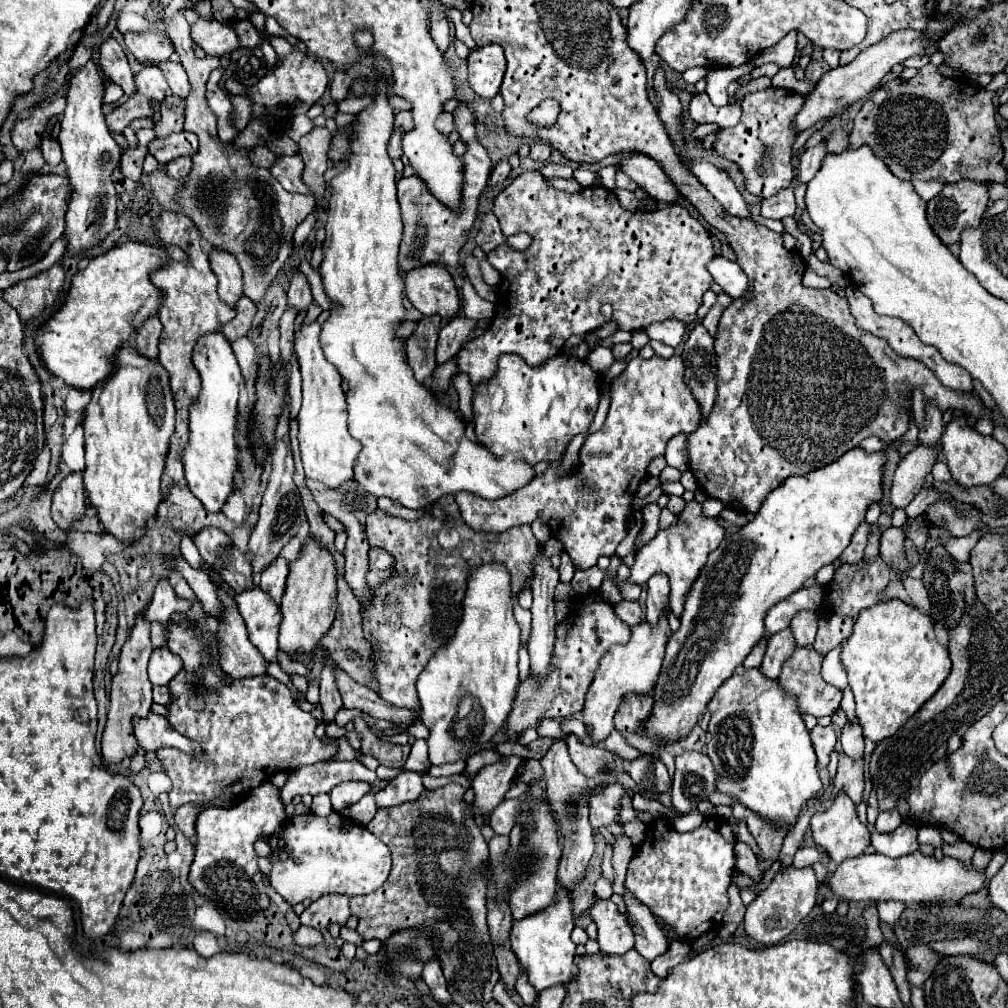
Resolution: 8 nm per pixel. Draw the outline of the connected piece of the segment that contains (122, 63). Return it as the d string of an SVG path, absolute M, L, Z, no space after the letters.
M111 37L105 39L99 47L99 61L101 61L105 75L113 79L119 87L123 87L127 97L131 97L135 93L135 83L133 83L133 73L129 69L123 47Z

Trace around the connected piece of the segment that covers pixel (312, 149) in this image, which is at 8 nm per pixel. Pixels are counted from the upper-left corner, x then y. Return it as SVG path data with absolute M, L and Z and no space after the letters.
M315 127L309 135L305 135L299 141L299 155L305 163L303 183L309 187L309 193L315 197L315 203L321 211L327 211L327 205L325 205L327 183L323 175L327 171L329 141L331 141L331 133L325 127Z

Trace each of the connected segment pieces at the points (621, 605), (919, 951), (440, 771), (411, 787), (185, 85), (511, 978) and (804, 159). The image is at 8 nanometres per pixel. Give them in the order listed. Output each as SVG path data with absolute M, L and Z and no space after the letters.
M619 601L617 605L613 605L613 609L615 609L615 615L627 625L635 625L637 621L641 621L641 607L639 607L639 603Z
M915 945L907 949L907 961L909 961L909 971L907 971L909 983L923 985L925 979L929 979L929 975L933 973L935 965L941 961L941 955L929 951L923 945Z
M467 761L465 763L443 763L441 767L431 767L427 773L431 775L431 777L449 777L449 775L457 775L457 773L461 773L463 769L465 769L465 765L467 765Z
M403 771L395 781L391 781L385 789L375 793L377 809L399 807L401 803L415 801L423 791L421 775L415 771Z
M165 61L165 63L155 63L153 67L159 67L171 87L171 91L179 97L187 97L189 91L191 91L191 85L187 81L187 73L185 69L181 67L181 63L173 63L173 61Z
M495 945L495 957L497 957L497 967L501 973L501 979L505 981L505 987L511 989L511 999L515 1003L523 1003L521 997L515 993L515 981L521 975L521 965L517 963L517 957L511 953L509 945Z
M819 143L815 147L809 147L803 155L801 155L801 163L799 163L799 181L807 183L821 167L821 161L825 157L825 143Z

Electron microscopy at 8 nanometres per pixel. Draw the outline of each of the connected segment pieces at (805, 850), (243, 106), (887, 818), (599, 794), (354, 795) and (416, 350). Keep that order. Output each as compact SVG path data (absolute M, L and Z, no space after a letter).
M801 847L797 853L795 853L795 859L793 859L793 867L797 869L803 869L803 867L811 867L813 863L821 861L821 857L825 857L823 851L819 851L817 847Z
M235 95L233 99L231 99L231 105L233 105L233 125L235 125L235 129L237 131L243 131L245 127L247 127L247 121L245 119L249 119L251 117L251 101L245 101L245 97L241 97L241 95Z
M894 808L893 810L879 813L875 828L880 833L889 833L894 831L902 822L903 820L897 808Z
M607 783L605 787L593 791L593 795L589 797L589 821L593 829L615 823L615 815L619 813L619 803L623 795L625 789L619 783Z
M363 781L341 783L329 793L331 795L331 805L333 805L335 811L343 811L343 809L351 807L353 803L357 803L369 791L371 791L371 783L363 783Z
M423 317L415 333L405 341L407 363L413 369L413 375L419 383L429 379L435 371L435 345L441 329L441 317Z

